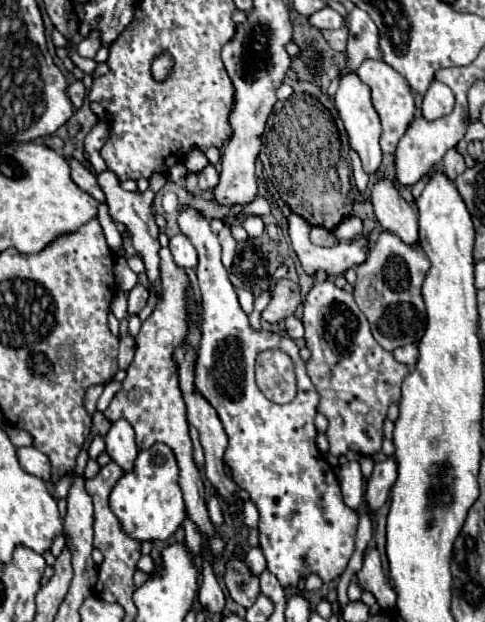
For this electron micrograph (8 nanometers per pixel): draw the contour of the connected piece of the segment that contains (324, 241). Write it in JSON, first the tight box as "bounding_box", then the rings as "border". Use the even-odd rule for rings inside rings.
{"bounding_box":[310,227,338,247],"border":[[[312,227],[310,241],[314,245],[320,245],[320,247],[332,247],[332,245],[338,243],[338,239],[334,237],[334,233],[328,231],[328,229],[324,229],[324,227]]]}

